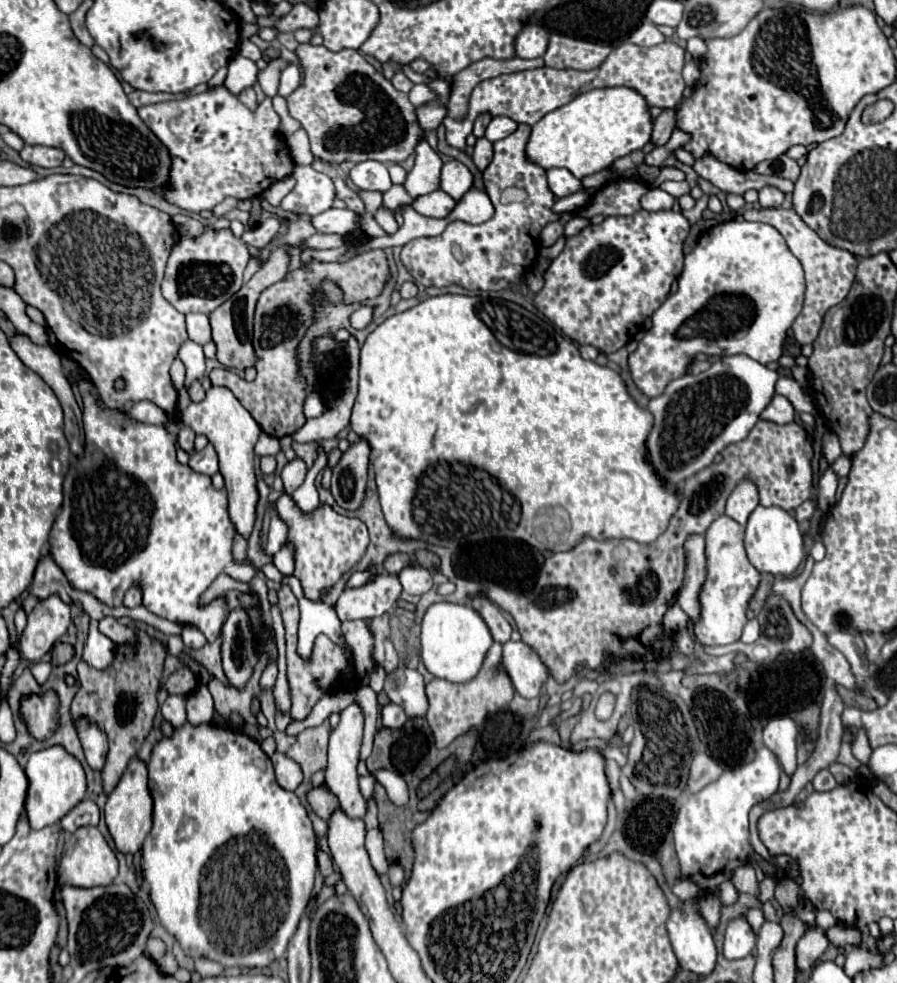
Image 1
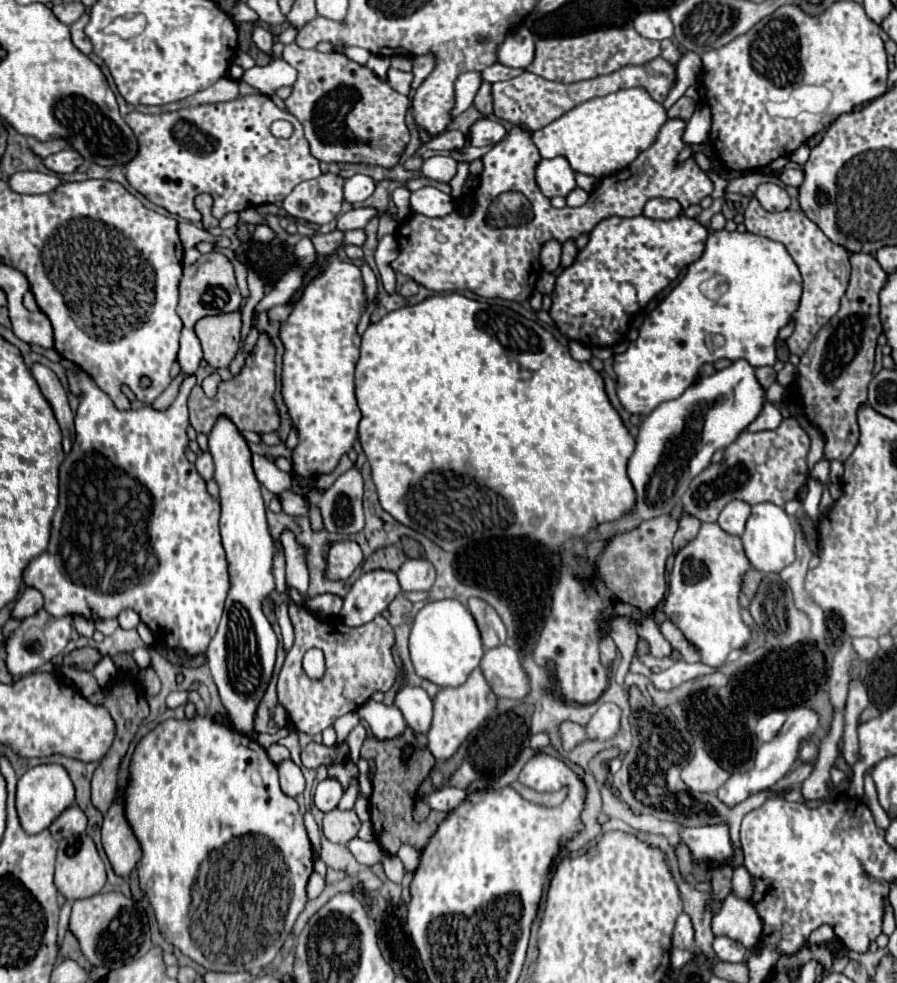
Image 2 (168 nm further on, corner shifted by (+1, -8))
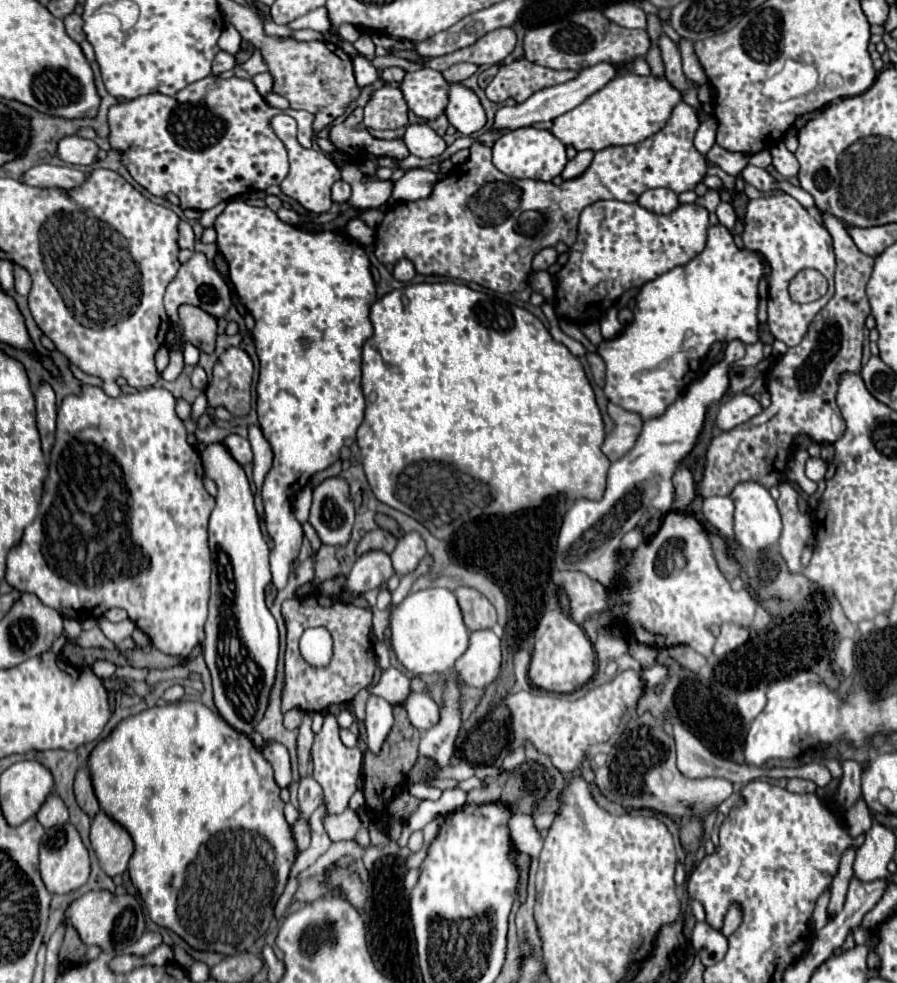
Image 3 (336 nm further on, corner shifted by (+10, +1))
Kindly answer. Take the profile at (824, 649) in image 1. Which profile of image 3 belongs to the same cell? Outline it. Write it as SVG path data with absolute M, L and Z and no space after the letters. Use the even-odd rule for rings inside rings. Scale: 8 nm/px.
M782 482L778 488L780 488L778 510L782 514L782 524L784 524L778 548L780 548L782 558L788 564L788 570L798 574L802 568L800 554L812 538L812 526L810 526L812 520L810 520L810 516L802 514L798 510L798 504L796 504L798 494L788 482Z

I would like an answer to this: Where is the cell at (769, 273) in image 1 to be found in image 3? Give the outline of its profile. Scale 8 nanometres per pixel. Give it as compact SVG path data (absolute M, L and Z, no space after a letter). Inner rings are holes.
M716 224L708 228L708 244L688 264L688 270L690 276L684 276L684 268L676 266L656 280L644 284L636 298L632 324L620 336L604 340L598 346L598 354L606 362L606 398L626 410L638 412L644 420L660 416L668 404L676 400L676 396L692 382L692 372L698 370L702 358L708 354L714 342L758 342L758 284L770 274L770 264L764 260L764 256L748 248L738 248L732 232L722 224Z

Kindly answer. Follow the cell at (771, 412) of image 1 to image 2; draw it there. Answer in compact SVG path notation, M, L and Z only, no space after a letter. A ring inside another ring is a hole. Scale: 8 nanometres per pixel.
M765 403L761 413L757 415L757 419L747 427L747 431L763 431L763 429L777 429L779 423L781 423L781 413L775 405L771 403Z

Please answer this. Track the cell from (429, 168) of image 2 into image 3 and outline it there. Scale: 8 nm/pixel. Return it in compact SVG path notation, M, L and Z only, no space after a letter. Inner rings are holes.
M412 124L406 128L404 144L410 154L418 158L438 158L446 150L446 142L428 126L428 124Z

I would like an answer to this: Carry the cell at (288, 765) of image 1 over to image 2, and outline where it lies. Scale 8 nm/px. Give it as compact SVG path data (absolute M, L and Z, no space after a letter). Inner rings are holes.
M291 759L281 761L281 763L277 765L277 769L279 769L279 779L281 779L281 791L283 791L285 795L295 797L295 795L303 793L303 789L305 789L303 773L301 773L301 769L299 769Z

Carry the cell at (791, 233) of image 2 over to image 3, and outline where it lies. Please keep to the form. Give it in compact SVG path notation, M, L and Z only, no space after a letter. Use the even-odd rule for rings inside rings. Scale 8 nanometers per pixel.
M774 192L766 194L758 200L748 200L746 214L744 214L744 234L742 234L744 246L750 250L758 250L766 256L766 260L772 266L768 286L768 326L776 340L784 342L786 346L796 346L806 330L812 318L826 306L826 302L834 294L834 248L832 238L824 224L820 224L810 212L804 210L804 206L794 200L786 192ZM804 268L814 268L828 280L828 292L808 304L798 304L788 294L790 280Z

